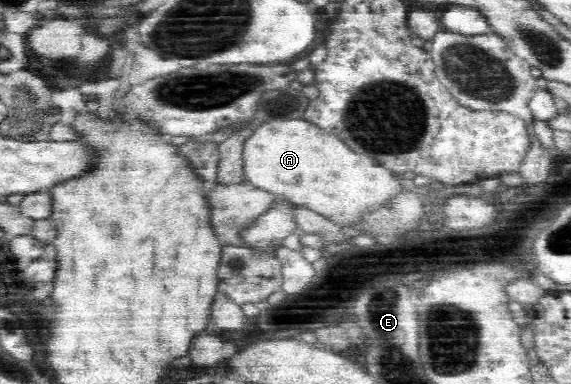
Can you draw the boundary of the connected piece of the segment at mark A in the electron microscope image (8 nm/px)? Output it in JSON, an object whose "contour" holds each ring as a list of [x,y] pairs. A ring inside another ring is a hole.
{"contour":[[[301,114],[269,117],[264,120],[244,139],[242,152],[245,180],[256,187],[288,197],[299,206],[310,208],[342,226],[357,218],[362,210],[378,205],[378,202],[385,201],[390,194],[400,189],[400,180],[394,178],[376,160],[354,152],[338,135],[324,131]]]}

